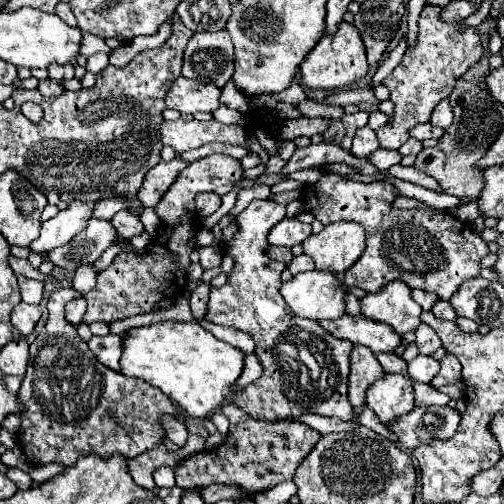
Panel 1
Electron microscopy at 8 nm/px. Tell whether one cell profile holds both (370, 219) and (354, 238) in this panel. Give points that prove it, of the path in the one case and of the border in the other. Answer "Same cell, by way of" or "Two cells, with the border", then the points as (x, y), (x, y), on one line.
Two cells, with the border (331, 224), (336, 222), (357, 222), (361, 224), (361, 227), (365, 228), (366, 249), (362, 256), (360, 256), (360, 259), (352, 266)

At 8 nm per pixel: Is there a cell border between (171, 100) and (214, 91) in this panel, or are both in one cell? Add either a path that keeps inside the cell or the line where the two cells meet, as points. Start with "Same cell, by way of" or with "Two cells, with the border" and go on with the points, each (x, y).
Same cell, by way of (177, 101)

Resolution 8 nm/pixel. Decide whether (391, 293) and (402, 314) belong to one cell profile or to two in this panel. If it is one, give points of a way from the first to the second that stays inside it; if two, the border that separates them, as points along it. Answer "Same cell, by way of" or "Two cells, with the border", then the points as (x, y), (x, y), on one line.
Same cell, by way of (399, 303)

